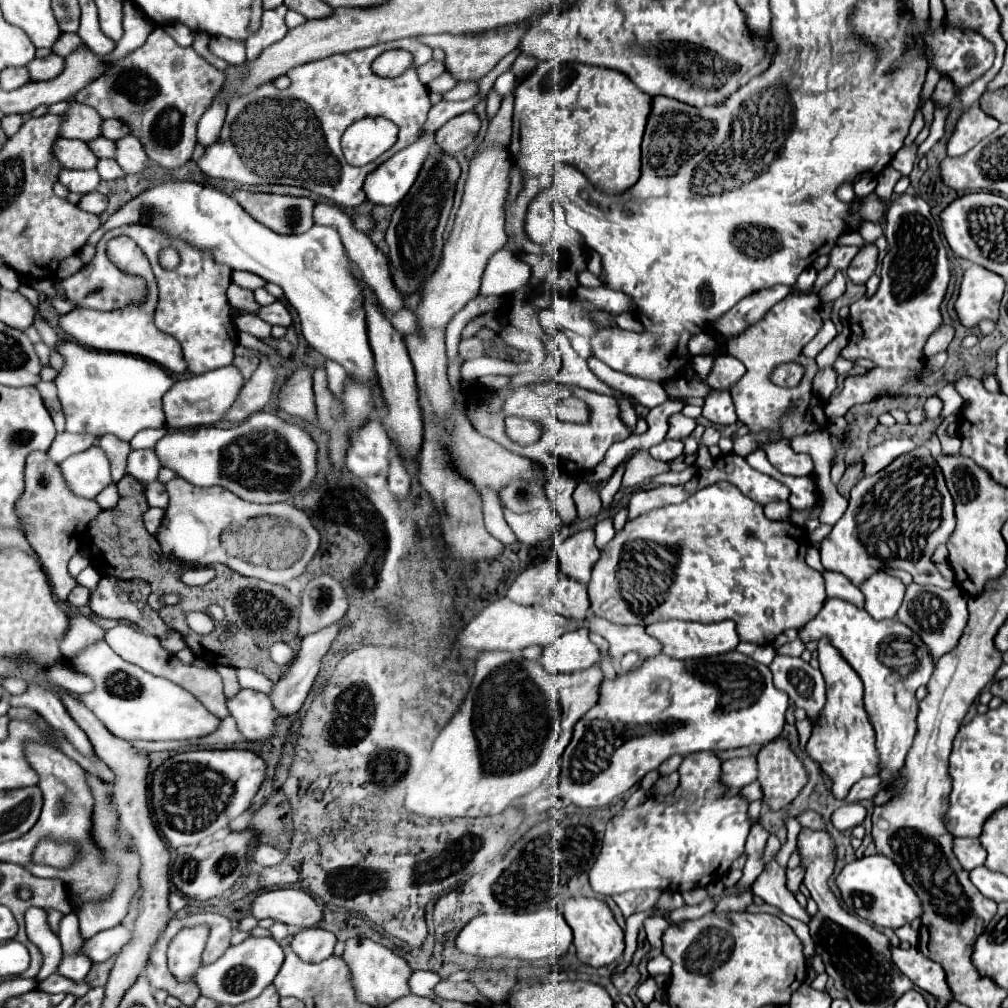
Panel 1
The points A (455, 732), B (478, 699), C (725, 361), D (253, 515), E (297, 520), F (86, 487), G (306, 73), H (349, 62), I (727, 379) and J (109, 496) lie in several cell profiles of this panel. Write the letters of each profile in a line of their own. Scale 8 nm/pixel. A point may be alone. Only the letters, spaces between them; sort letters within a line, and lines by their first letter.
A B
C I
D E
F
G H
J

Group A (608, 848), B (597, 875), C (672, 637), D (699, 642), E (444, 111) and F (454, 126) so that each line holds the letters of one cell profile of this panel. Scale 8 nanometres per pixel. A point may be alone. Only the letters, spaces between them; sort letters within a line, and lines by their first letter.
A B
C D
E
F

